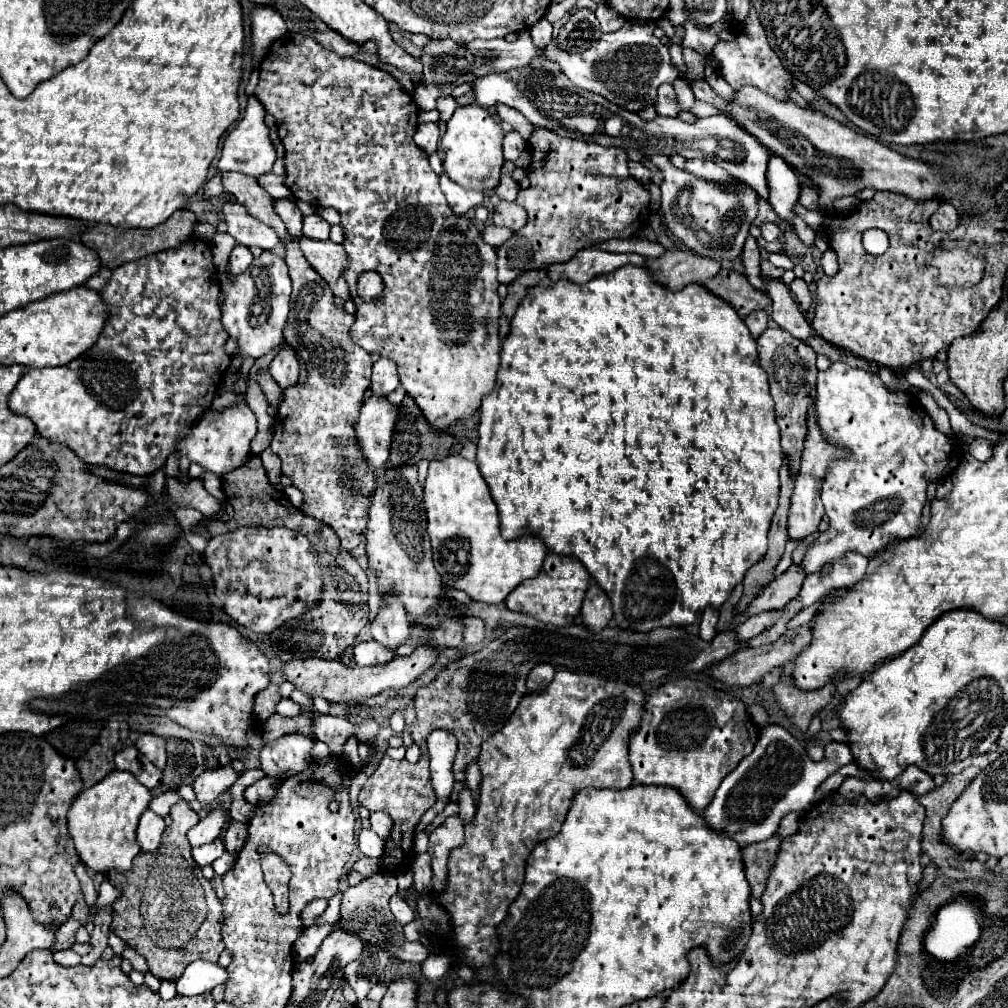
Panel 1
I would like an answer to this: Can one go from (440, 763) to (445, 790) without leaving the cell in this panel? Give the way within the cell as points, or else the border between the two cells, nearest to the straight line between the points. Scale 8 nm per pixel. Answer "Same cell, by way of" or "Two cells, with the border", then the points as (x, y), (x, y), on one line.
Same cell, by way of (442, 777)

